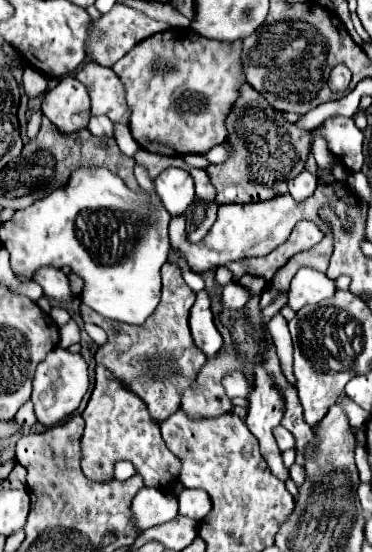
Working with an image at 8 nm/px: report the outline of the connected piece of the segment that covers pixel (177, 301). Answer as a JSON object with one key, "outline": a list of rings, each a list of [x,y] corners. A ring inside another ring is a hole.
{"outline":[[[166,261],[162,265],[162,299],[156,311],[140,327],[106,319],[94,309],[80,305],[84,323],[100,325],[108,333],[108,341],[98,349],[96,361],[110,367],[110,371],[114,371],[114,375],[148,405],[148,411],[156,421],[170,417],[180,407],[180,393],[196,379],[206,363],[204,353],[196,349],[188,329],[188,313],[194,305],[194,297],[194,291],[184,283],[178,267]],[[158,359],[164,359],[166,365],[160,365]],[[162,367],[174,367],[174,371]]]}

